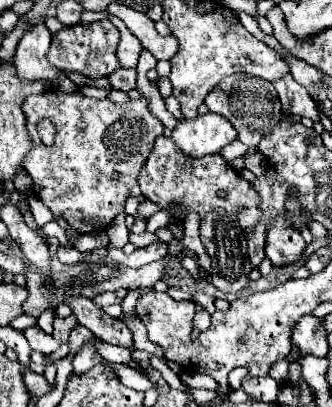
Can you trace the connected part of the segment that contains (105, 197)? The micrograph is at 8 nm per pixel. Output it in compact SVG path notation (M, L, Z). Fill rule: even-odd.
M47 90L41 94L27 96L21 108L25 112L27 132L33 142L33 148L27 152L23 160L23 168L33 178L35 196L53 212L55 220L65 220L69 228L79 234L105 230L109 222L123 212L125 198L129 196L129 190L137 184L139 170L145 164L155 138L161 136L165 130L165 126L151 114L147 98L141 96L139 100L115 104L107 98L87 98L81 92L65 94L59 90ZM41 118L49 118L57 128L55 142L51 146L45 146L37 134L37 122Z

